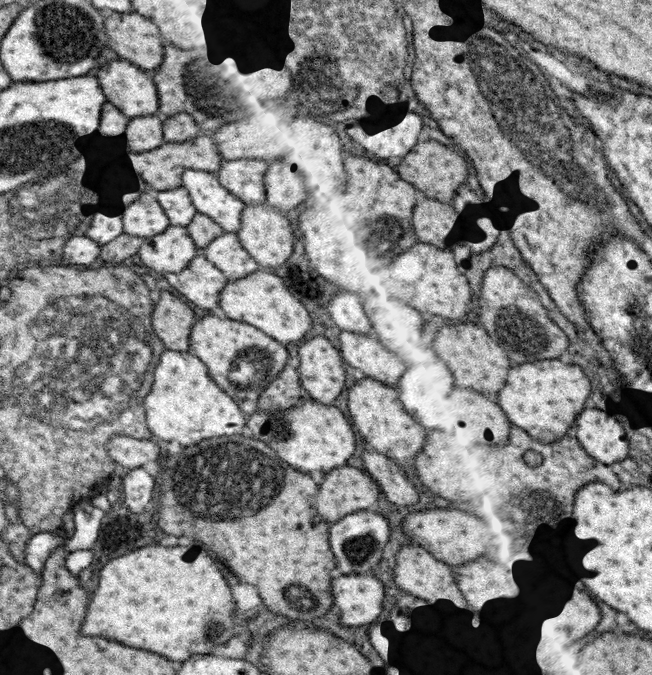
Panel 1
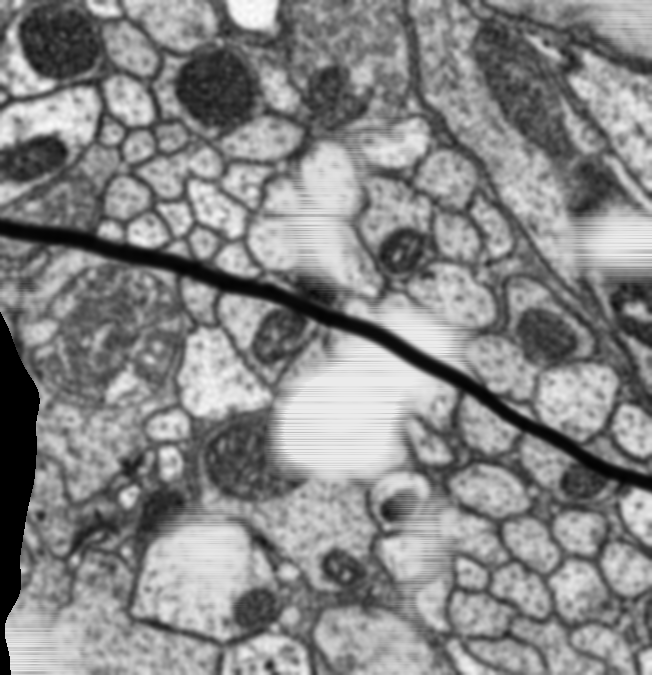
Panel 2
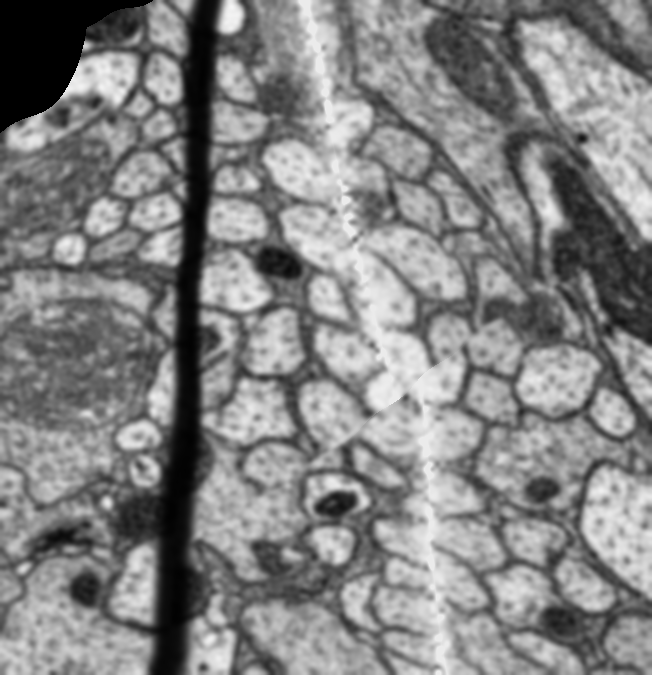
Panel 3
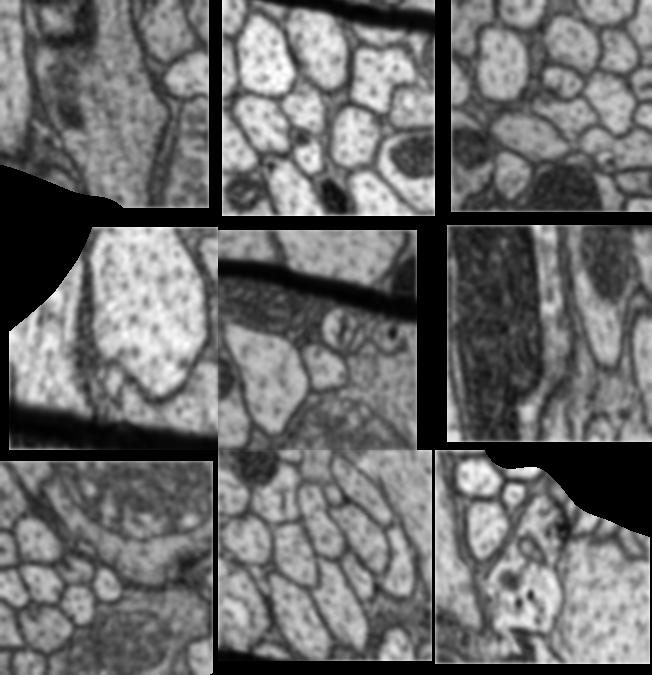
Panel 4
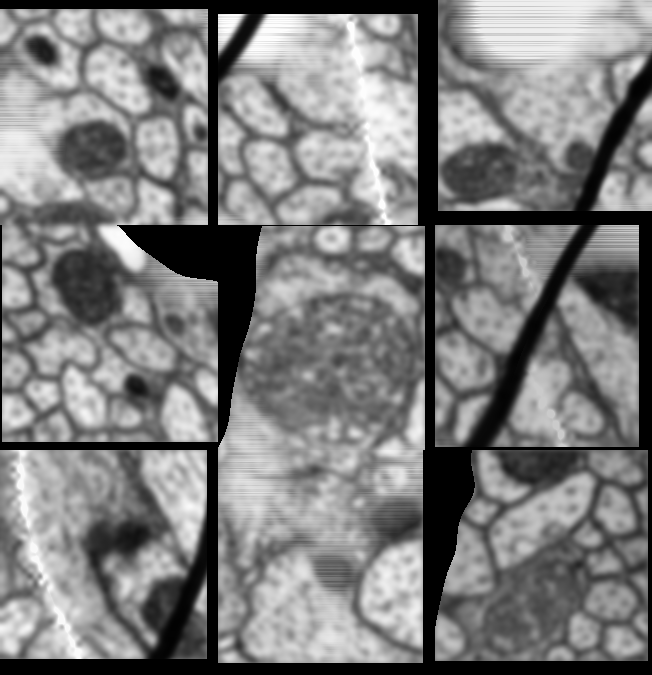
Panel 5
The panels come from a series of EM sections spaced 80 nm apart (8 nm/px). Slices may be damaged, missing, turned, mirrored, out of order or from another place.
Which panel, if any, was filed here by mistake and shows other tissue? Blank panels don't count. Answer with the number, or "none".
none

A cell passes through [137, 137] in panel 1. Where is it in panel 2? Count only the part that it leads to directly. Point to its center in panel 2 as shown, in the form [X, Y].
[139, 146]

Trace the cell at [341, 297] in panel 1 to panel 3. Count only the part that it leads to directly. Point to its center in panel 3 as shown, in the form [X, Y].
[323, 296]

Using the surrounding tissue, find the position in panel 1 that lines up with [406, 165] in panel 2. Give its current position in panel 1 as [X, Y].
[395, 158]

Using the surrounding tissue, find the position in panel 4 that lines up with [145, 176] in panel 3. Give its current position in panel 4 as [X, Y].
[48, 627]

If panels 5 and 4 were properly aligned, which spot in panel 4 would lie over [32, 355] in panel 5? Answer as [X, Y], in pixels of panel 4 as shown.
[8, 625]

